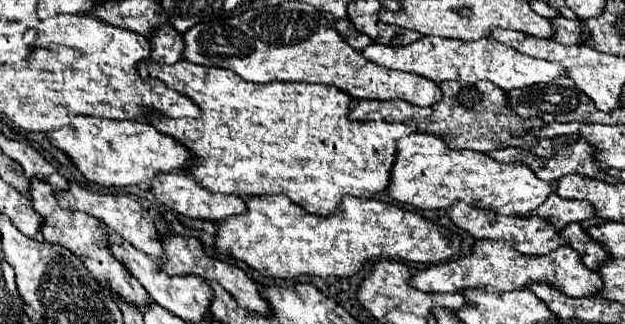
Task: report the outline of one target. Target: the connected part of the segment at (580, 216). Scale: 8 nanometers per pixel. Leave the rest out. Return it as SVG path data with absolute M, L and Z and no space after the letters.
M549 194L543 206L535 208L531 216L539 216L543 220L549 220L557 230L571 222L581 222L585 218L593 218L595 210L587 200L561 200L557 194Z

